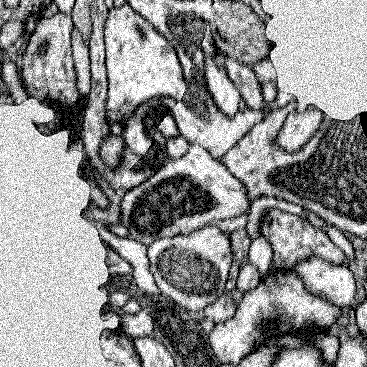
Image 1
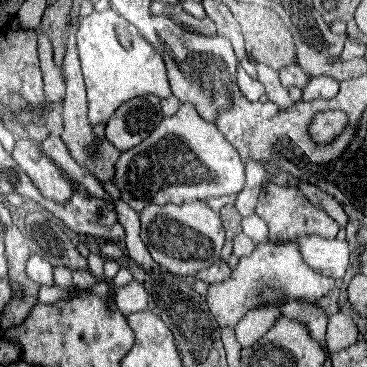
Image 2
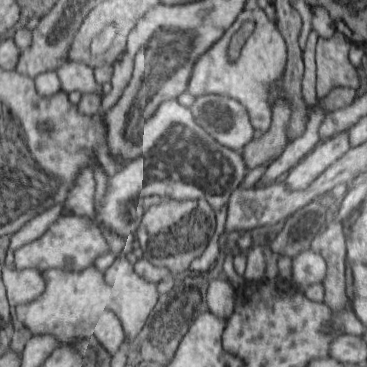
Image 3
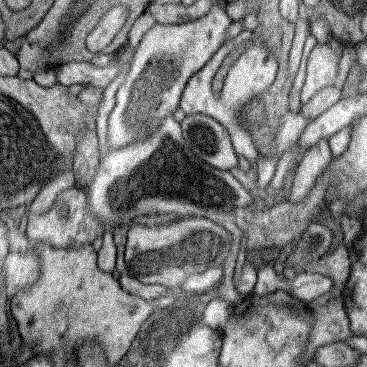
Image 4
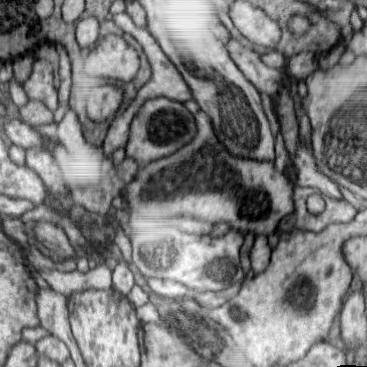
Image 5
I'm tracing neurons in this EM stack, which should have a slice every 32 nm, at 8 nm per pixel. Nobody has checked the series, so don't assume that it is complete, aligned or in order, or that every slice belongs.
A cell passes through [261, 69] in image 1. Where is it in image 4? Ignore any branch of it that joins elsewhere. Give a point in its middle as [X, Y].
[70, 74]

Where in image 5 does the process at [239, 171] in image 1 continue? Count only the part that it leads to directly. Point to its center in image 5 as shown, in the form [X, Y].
[352, 158]

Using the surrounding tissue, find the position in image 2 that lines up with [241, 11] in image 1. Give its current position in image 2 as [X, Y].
[270, 22]

